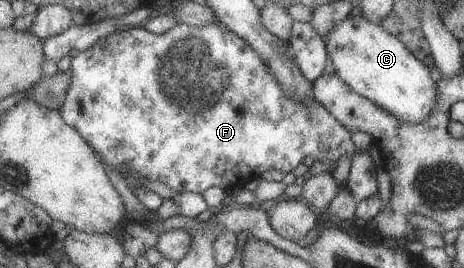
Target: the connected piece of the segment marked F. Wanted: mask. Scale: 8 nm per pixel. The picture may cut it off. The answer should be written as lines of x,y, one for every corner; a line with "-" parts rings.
217,19
199,27
177,23
161,35
152,34
147,31
145,26
124,28
122,31
117,31
97,40
88,50
79,52
79,55
71,60
71,69
70,88
60,112
69,125
82,133
82,136
94,147
94,150
99,153
109,167
119,171
118,169
121,169
123,163
129,163
131,169
139,173
140,179
138,182
140,184
135,182
132,177
123,175
128,184
133,183
133,191
136,187
142,185
143,179
164,183
169,189
173,189
177,193
193,192
194,194
201,194
202,191
213,186
229,191
232,188
245,187
248,182
253,178
259,178
261,173
267,171
267,169
279,169
285,174
289,173
301,163
306,155
312,157
314,161
318,160
326,163
337,161
345,153
352,156
356,150
349,138
350,132
347,131
346,127
343,127
320,103
313,99
296,102
284,94
278,82
269,75
268,69
256,52

